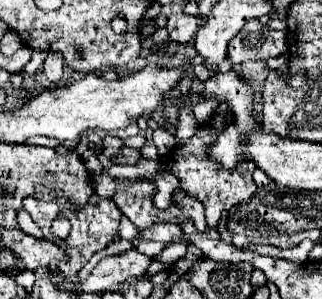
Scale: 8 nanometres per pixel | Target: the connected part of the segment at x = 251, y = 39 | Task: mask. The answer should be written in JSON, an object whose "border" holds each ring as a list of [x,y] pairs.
{"border":[[[252,19],[230,41],[228,59],[232,63],[244,63],[244,61],[266,61],[270,57],[282,55],[286,51],[286,45],[282,41],[272,39],[272,33],[286,33],[286,31],[272,31],[258,19]]]}

